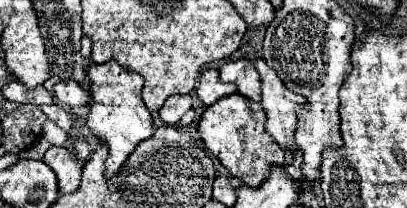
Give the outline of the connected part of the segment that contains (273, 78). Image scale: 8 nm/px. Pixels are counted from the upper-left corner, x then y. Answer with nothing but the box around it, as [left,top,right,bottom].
[255,59,305,153]

